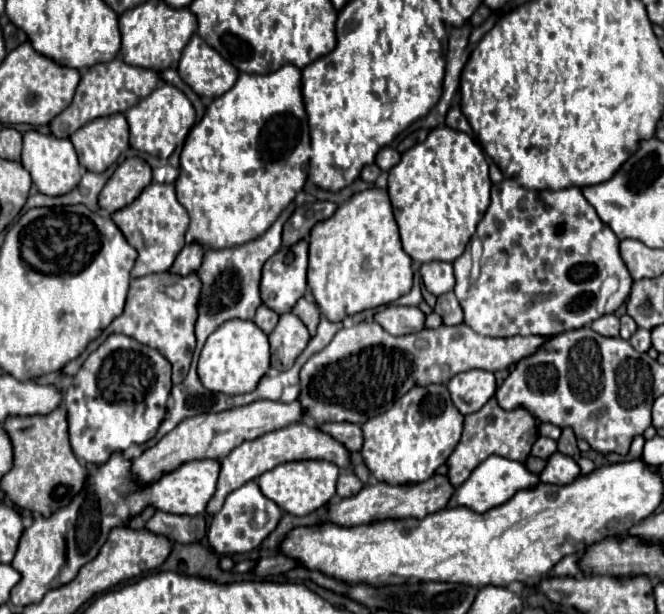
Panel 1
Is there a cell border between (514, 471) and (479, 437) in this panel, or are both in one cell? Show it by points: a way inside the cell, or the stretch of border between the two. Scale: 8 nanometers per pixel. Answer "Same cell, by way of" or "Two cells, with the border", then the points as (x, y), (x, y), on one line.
Two cells, with the border (455, 487), (463, 484), (470, 477), (474, 468), (479, 463), (485, 462), (486, 458), (495, 456), (525, 463)

